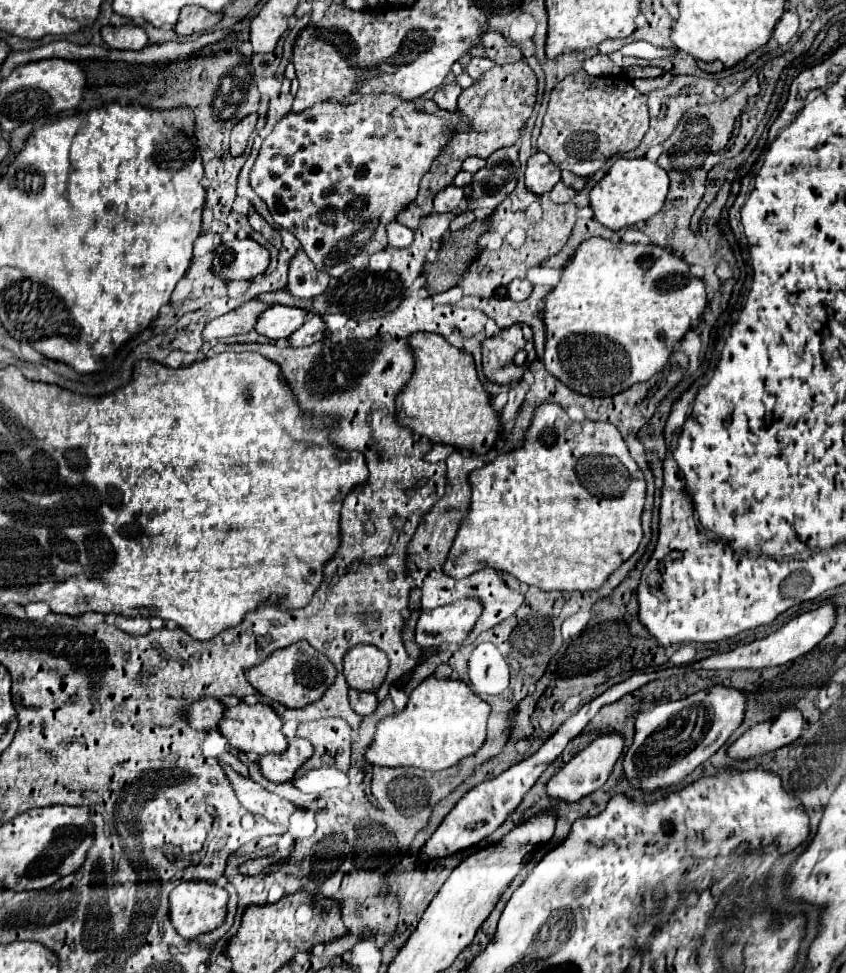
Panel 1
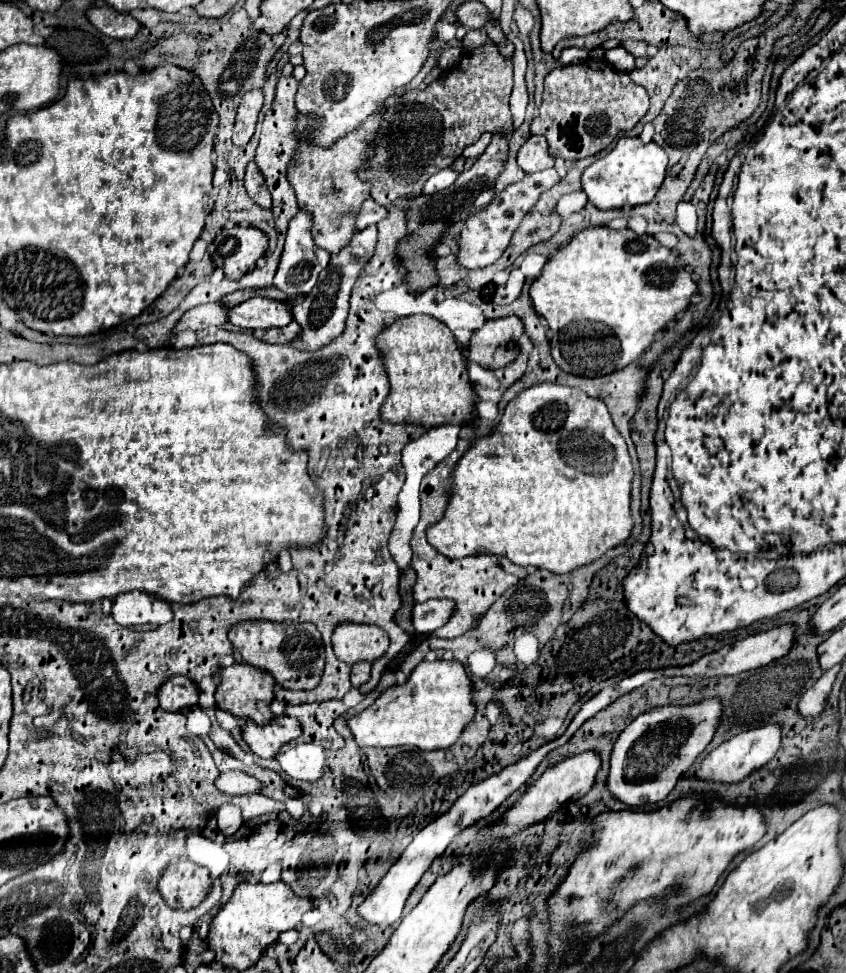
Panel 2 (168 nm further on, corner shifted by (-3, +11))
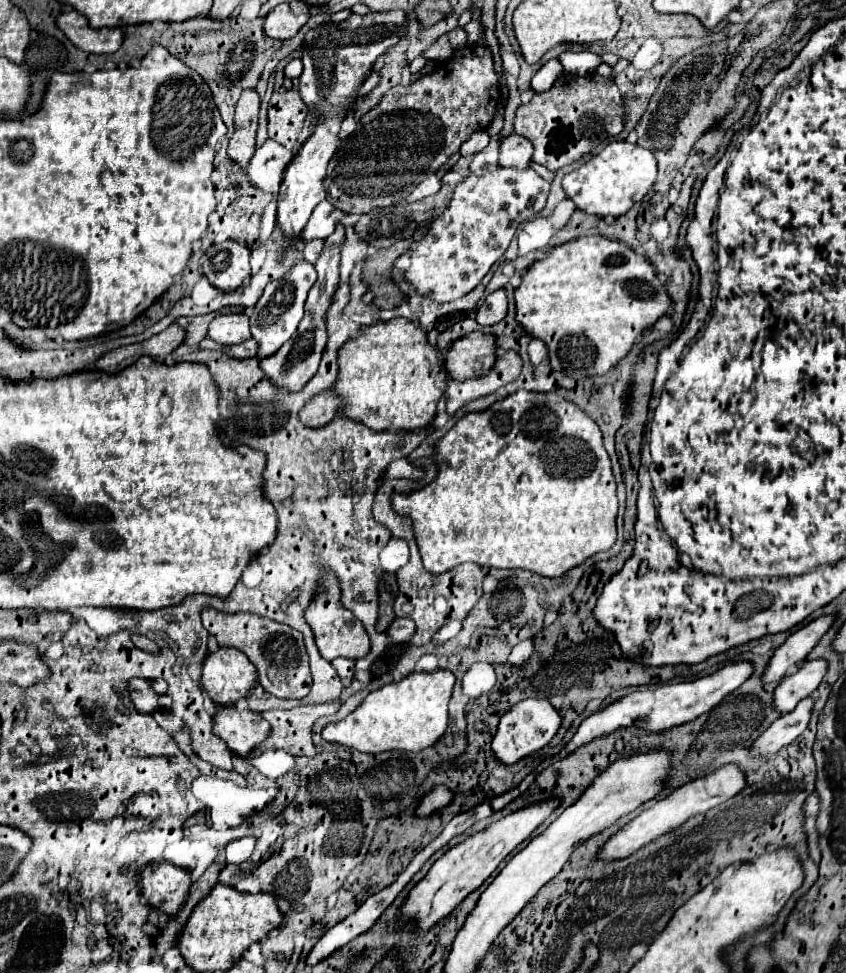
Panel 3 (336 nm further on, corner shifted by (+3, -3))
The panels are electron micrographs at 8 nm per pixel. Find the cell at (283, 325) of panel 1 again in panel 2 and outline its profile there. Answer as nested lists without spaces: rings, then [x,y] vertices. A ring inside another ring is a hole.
[[[254,296],[246,302],[228,308],[228,322],[244,330],[266,330],[290,324],[292,314],[278,300]]]

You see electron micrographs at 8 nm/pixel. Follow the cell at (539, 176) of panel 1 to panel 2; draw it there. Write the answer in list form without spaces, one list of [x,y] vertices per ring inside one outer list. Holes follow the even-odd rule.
[[[532,134],[520,146],[516,160],[524,172],[538,172],[542,168],[554,166],[554,158],[548,154],[544,136],[532,136]]]

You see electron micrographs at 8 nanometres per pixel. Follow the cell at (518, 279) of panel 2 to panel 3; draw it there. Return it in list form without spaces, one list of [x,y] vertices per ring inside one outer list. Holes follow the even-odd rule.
[[[500,288],[500,290],[492,292],[490,296],[486,296],[484,304],[478,308],[476,320],[482,326],[492,326],[492,324],[498,324],[500,320],[504,320],[506,312],[508,312],[508,298],[506,298],[506,290]]]

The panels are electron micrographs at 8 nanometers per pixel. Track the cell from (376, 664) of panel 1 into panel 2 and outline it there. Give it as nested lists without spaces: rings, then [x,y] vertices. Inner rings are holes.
[[[344,620],[332,632],[332,648],[338,660],[356,664],[360,660],[374,662],[388,650],[388,634],[380,626]]]

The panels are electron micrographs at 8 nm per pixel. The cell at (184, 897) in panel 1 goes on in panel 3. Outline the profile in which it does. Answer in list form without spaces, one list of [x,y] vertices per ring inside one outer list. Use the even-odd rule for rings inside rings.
[[[154,862],[140,874],[142,894],[156,910],[162,910],[170,918],[174,918],[186,902],[190,886],[190,874],[184,868],[176,868],[172,862]]]

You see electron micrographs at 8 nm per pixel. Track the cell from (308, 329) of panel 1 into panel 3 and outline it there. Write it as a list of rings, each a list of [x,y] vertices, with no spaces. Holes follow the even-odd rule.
[[[246,340],[238,346],[232,346],[228,354],[232,358],[256,358],[256,352],[258,352],[258,346],[254,344],[254,340]]]

